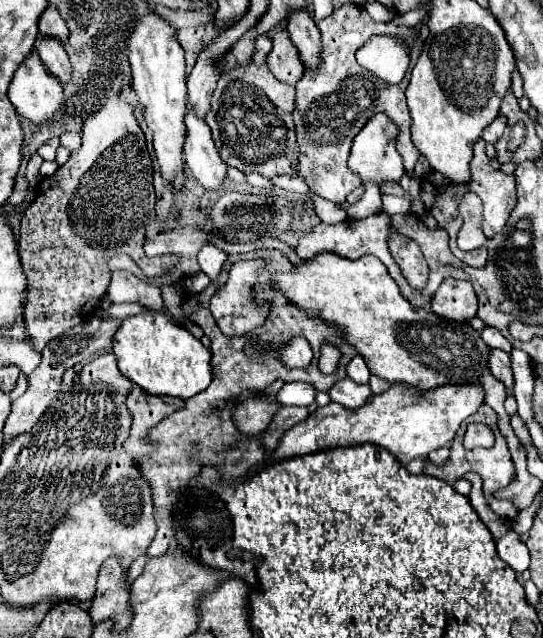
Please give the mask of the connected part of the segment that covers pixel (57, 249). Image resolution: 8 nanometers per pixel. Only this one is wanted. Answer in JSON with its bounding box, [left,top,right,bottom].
[19,96,175,352]

